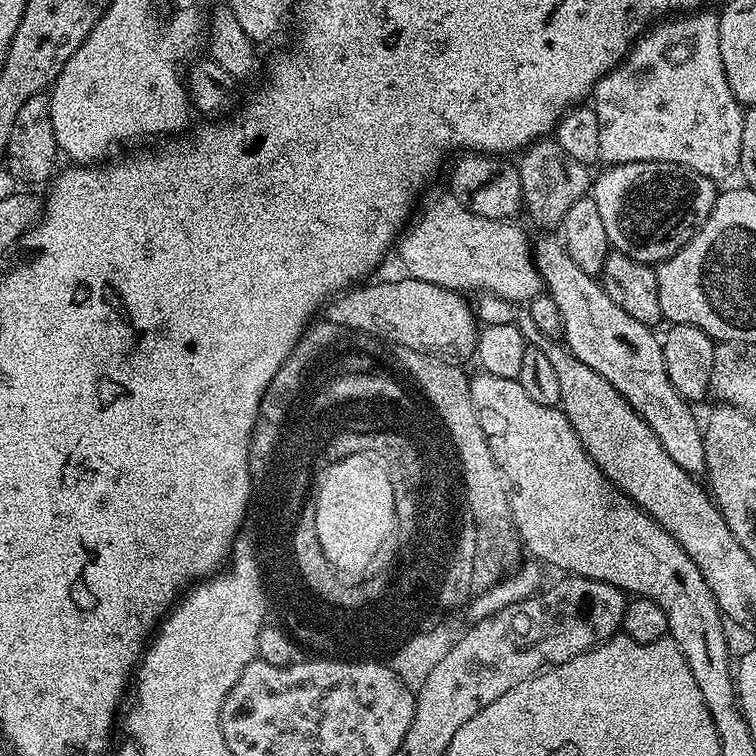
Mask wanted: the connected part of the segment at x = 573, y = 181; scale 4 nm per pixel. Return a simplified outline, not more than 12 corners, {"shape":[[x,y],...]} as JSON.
{"shape":[[555,138],[519,153],[523,207],[544,230],[589,195],[589,165]]}

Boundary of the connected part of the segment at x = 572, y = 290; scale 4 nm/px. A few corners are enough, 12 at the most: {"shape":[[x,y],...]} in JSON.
{"shape":[[544,234],[534,259],[562,340],[693,474],[702,424],[664,349]]}

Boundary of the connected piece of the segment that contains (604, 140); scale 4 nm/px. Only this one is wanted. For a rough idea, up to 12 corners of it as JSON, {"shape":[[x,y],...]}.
{"shape":[[720,17],[653,23],[597,82],[605,165],[739,169]]}

